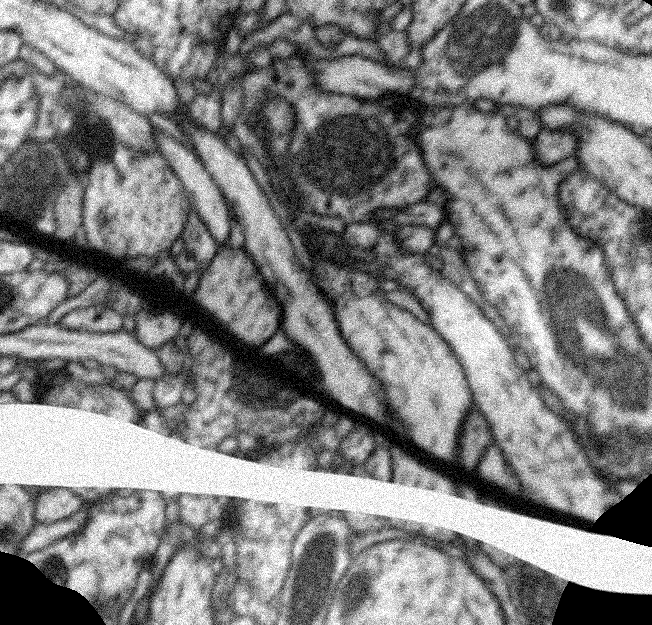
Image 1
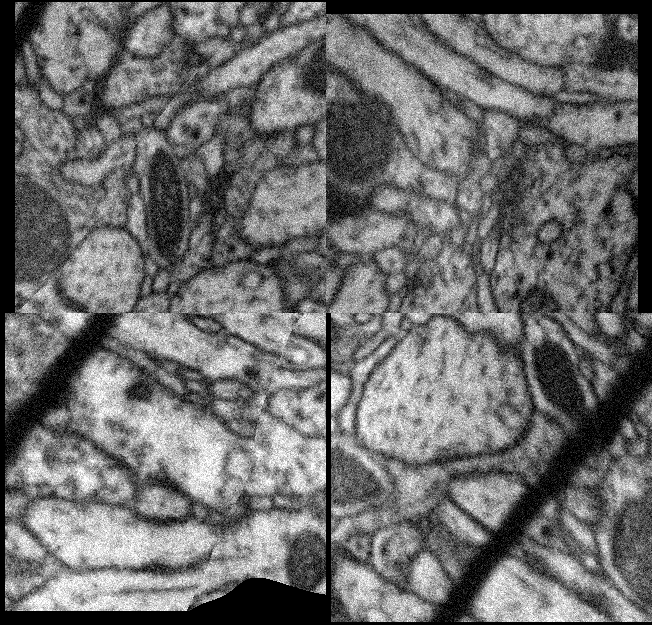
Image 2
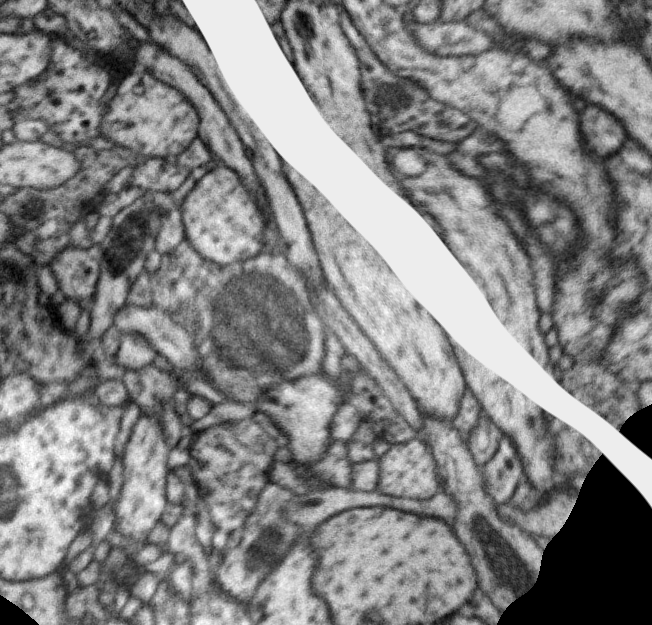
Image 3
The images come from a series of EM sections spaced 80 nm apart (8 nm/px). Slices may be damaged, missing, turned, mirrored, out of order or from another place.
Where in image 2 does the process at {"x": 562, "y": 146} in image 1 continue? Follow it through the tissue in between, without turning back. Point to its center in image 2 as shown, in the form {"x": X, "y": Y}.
{"x": 159, "y": 503}

